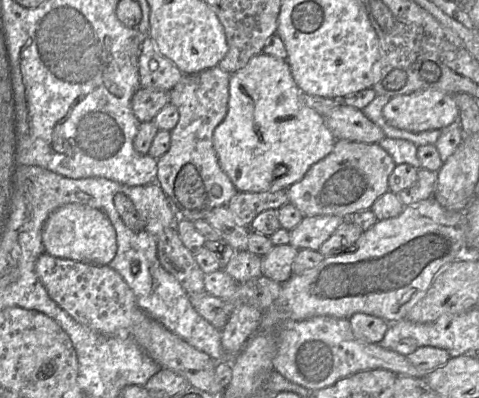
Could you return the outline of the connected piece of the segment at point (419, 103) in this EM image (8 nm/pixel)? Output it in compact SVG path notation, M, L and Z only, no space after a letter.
M420 90L390 98L382 112L391 126L414 133L442 130L459 119L453 94L438 90Z

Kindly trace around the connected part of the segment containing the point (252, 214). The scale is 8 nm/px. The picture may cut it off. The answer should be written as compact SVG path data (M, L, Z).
M285 190L276 192L237 192L226 206L240 226L249 226L263 211L278 210L288 203Z

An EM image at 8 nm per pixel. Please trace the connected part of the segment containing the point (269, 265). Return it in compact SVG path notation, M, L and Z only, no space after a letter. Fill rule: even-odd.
M286 244L273 246L271 251L261 257L261 273L275 282L283 284L291 278L292 264L299 250Z

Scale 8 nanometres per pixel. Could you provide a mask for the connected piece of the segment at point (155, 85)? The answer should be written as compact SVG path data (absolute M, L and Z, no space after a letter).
M149 36L141 44L138 64L140 88L170 91L184 76L171 60L160 54Z

